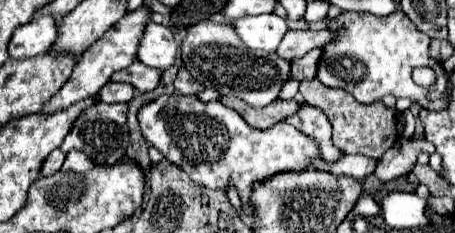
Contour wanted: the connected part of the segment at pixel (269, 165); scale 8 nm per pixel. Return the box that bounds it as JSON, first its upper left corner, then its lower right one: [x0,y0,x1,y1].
[138,96,320,210]

